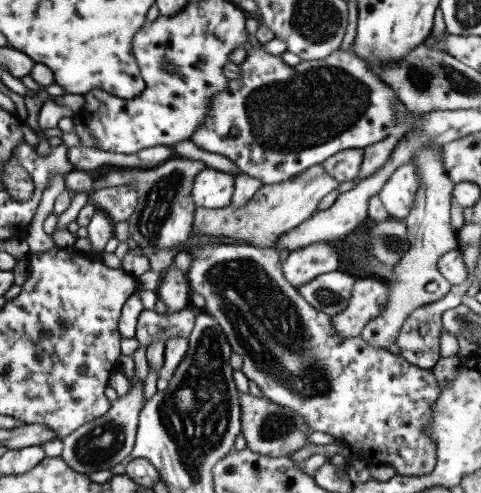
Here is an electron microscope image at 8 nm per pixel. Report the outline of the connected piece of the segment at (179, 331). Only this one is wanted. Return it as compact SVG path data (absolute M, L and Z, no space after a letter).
M189 304L178 312L160 314L154 309L144 309L137 321L136 337L142 346L148 348L159 338L168 339L173 336L183 336L189 338L195 326L195 318L201 311Z

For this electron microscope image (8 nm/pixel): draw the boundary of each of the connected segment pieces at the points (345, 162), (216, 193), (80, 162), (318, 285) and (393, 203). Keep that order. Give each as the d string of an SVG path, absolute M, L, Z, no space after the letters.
M348 148L330 156L321 165L339 184L347 181L356 182L363 156L363 148Z
M206 167L196 175L192 198L200 208L224 208L233 198L235 178L227 172Z
M80 143L76 146L67 147L67 157L72 170L90 170L102 166L116 166L118 168L140 168L149 165L138 159L138 155L104 151L100 148L86 147Z
M336 269L316 276L309 283L301 284L297 291L312 308L333 317L348 306L355 279L344 270Z
M410 161L391 174L377 196L394 219L404 220L415 203L416 193L418 193L418 173L416 164Z

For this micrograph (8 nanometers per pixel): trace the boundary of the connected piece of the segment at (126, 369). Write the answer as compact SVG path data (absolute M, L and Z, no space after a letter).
M123 354L119 358L119 368L129 380L131 390L111 402L111 407L104 416L83 424L63 438L61 457L67 466L71 466L76 472L88 475L91 472L100 472L100 470L111 470L119 462L128 460L135 445L139 414L146 402L143 395L144 382L135 376L135 362L132 356Z

